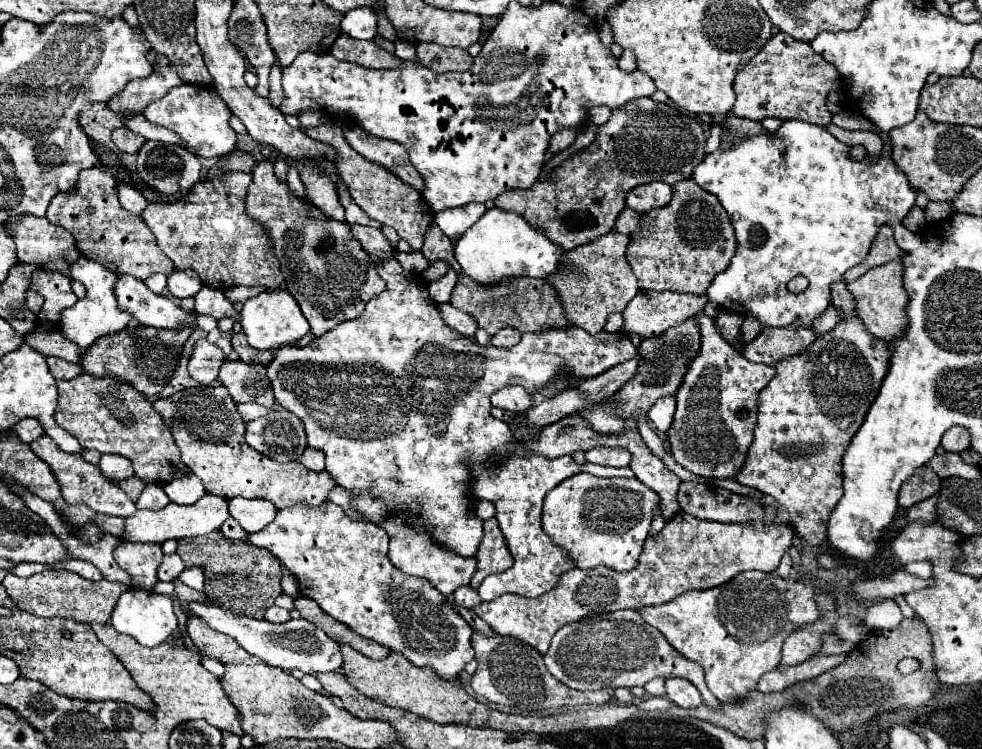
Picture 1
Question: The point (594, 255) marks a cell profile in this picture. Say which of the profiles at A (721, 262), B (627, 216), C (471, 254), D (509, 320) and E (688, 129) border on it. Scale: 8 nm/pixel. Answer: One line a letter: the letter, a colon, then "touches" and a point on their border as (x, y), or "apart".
A: touches (631, 266)
B: touches (621, 232)
C: touches (558, 268)
D: touches (558, 299)
E: touches (589, 241)

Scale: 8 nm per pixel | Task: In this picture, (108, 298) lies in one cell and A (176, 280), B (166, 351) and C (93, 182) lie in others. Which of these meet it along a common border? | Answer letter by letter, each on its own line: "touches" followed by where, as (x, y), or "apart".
A: apart
B: touches (105, 335)
C: touches (100, 264)

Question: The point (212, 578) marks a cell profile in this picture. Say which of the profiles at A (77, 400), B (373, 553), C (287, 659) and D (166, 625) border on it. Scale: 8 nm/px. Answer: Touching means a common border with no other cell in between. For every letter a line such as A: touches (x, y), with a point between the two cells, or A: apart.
A: apart
B: touches (265, 548)
C: touches (236, 612)
D: apart

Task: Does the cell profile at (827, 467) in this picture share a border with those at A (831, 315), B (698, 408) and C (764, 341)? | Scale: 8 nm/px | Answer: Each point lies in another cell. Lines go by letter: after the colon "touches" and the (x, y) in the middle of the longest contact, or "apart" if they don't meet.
A: touches (837, 321)
B: touches (756, 420)
C: touches (797, 353)

